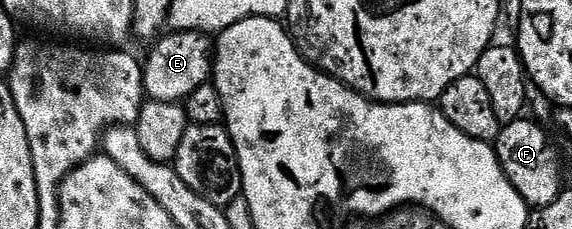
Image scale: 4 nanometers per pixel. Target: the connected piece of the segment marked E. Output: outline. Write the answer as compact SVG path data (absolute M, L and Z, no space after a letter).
M174 30L171 36L163 35L161 39L153 45L154 48L147 54L146 60L142 64L142 90L151 100L168 102L176 104L184 102L196 90L196 86L204 86L212 76L212 64L208 59L208 53L211 51L212 44L201 31L198 30Z

